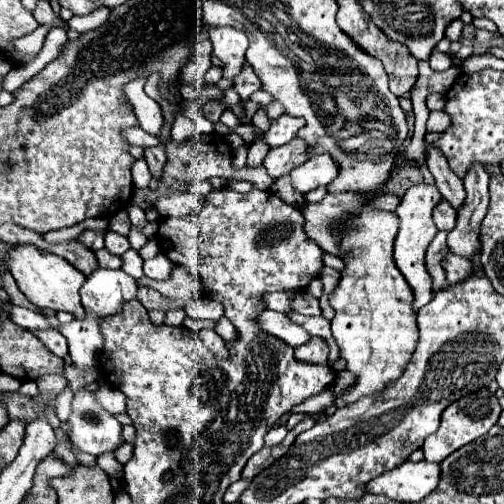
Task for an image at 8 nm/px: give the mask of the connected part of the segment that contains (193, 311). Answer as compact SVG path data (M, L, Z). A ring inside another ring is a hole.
M198 298L196 302L186 306L186 314L190 318L196 318L196 320L214 320L214 322L218 322L224 316L224 310L222 310L222 304L216 302L216 300Z

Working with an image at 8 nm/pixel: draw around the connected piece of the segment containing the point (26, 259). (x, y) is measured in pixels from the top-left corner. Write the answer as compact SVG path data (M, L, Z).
M14 246L8 252L8 268L20 288L20 292L38 308L50 308L50 310L64 310L74 314L76 318L84 318L84 308L78 298L78 290L82 288L86 276L80 270L74 270L70 262L64 258L38 250L36 246Z

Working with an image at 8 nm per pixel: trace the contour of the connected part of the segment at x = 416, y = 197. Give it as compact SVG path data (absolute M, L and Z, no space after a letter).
M414 184L414 186L410 186L410 190L404 194L400 206L396 208L396 214L400 218L400 228L398 228L398 236L394 242L394 260L396 260L398 270L404 274L410 288L414 290L414 296L416 296L414 310L420 310L434 296L432 282L430 282L430 276L424 266L424 254L426 254L426 248L432 242L434 234L438 232L438 228L434 226L434 220L432 220L432 210L434 210L434 206L438 206L440 200L442 200L442 194L434 184Z

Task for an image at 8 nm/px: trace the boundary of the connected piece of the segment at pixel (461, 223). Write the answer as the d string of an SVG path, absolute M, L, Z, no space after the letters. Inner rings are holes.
M470 166L470 174L464 178L466 202L458 210L456 228L448 232L450 250L464 258L472 258L472 254L480 248L478 230L488 210L488 180L490 176L484 166Z

